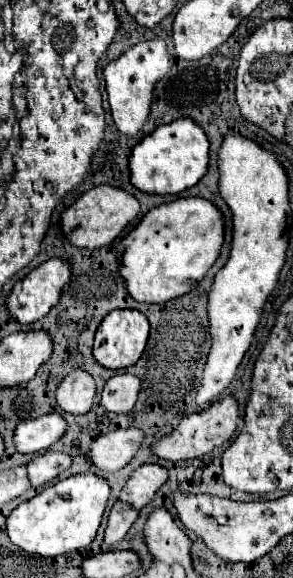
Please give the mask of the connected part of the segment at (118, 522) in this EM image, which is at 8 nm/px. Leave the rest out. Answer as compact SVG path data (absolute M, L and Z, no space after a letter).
M117 501L109 511L107 529L105 529L105 543L107 545L119 543L127 535L127 531L135 523L135 519L137 519L137 511L131 509L129 505L125 505L125 501Z

